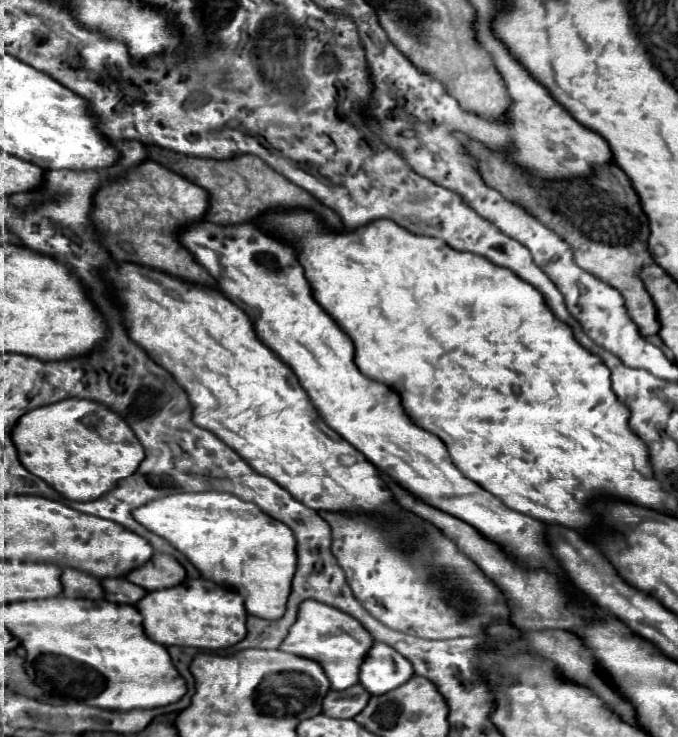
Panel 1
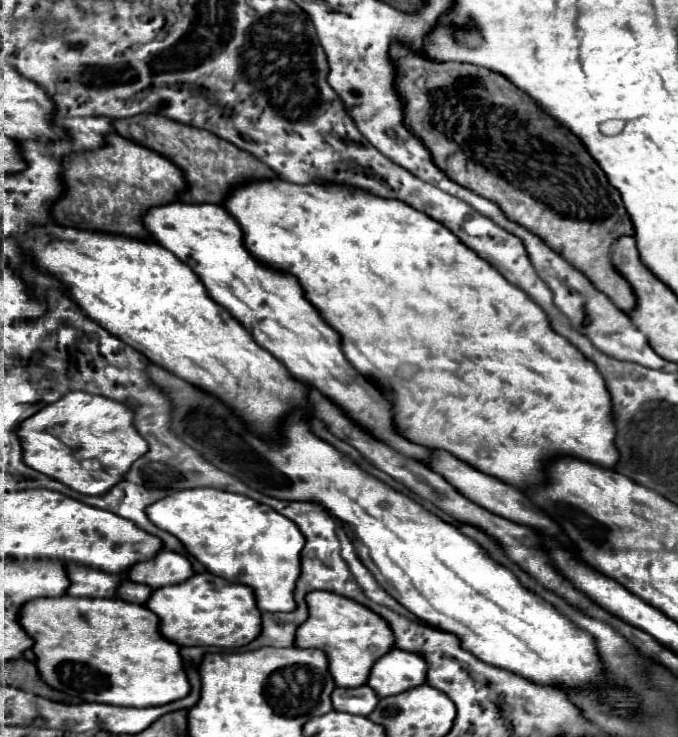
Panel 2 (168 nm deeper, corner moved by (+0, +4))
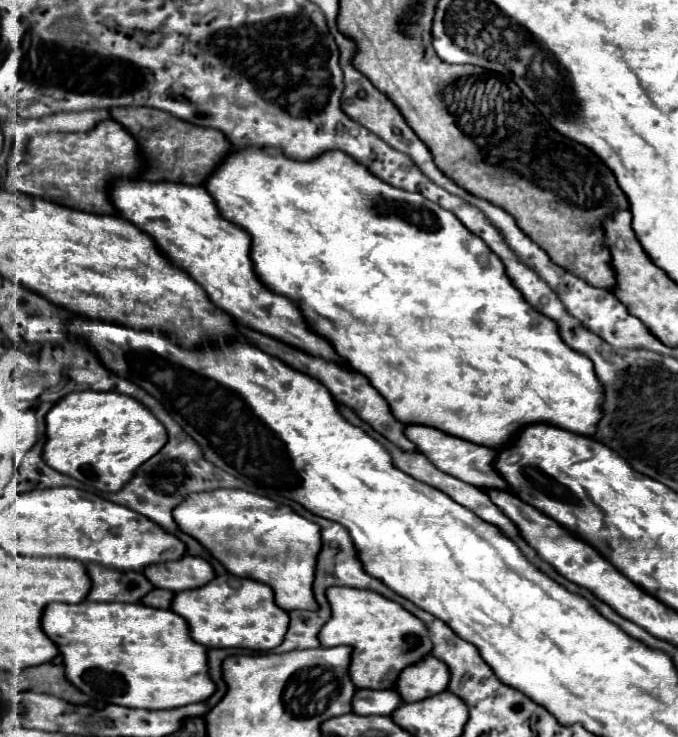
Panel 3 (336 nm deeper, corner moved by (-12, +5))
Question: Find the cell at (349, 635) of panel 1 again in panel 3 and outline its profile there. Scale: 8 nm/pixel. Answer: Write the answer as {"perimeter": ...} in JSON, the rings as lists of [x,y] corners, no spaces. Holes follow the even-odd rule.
{"perimeter":[[[332,586],[326,592],[332,606],[332,618],[320,630],[322,646],[354,646],[350,662],[350,678],[356,688],[388,690],[394,688],[400,672],[432,654],[432,640],[426,624],[404,610],[398,602],[376,594],[374,590],[358,590]]]}

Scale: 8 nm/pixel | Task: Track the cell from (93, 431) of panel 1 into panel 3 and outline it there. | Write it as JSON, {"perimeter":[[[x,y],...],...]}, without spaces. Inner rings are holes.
{"perimeter":[[[72,392],[66,394],[60,402],[52,406],[46,414],[46,444],[44,444],[44,462],[60,470],[86,486],[92,486],[102,492],[118,492],[136,472],[140,464],[158,454],[168,442],[164,424],[138,400],[118,392]]]}

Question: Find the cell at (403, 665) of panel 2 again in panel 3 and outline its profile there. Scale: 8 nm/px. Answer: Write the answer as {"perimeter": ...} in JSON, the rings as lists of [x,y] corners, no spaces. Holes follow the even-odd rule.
{"perimeter":[[[430,656],[422,662],[408,666],[396,682],[396,692],[404,702],[418,702],[432,694],[440,694],[448,688],[448,666],[438,658]]]}

